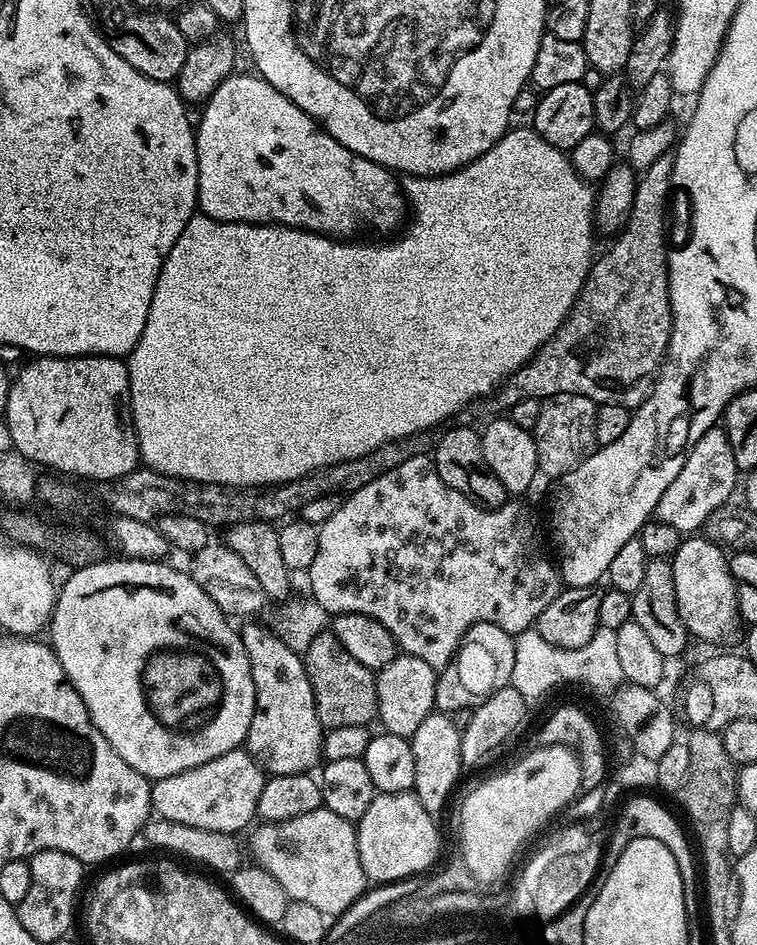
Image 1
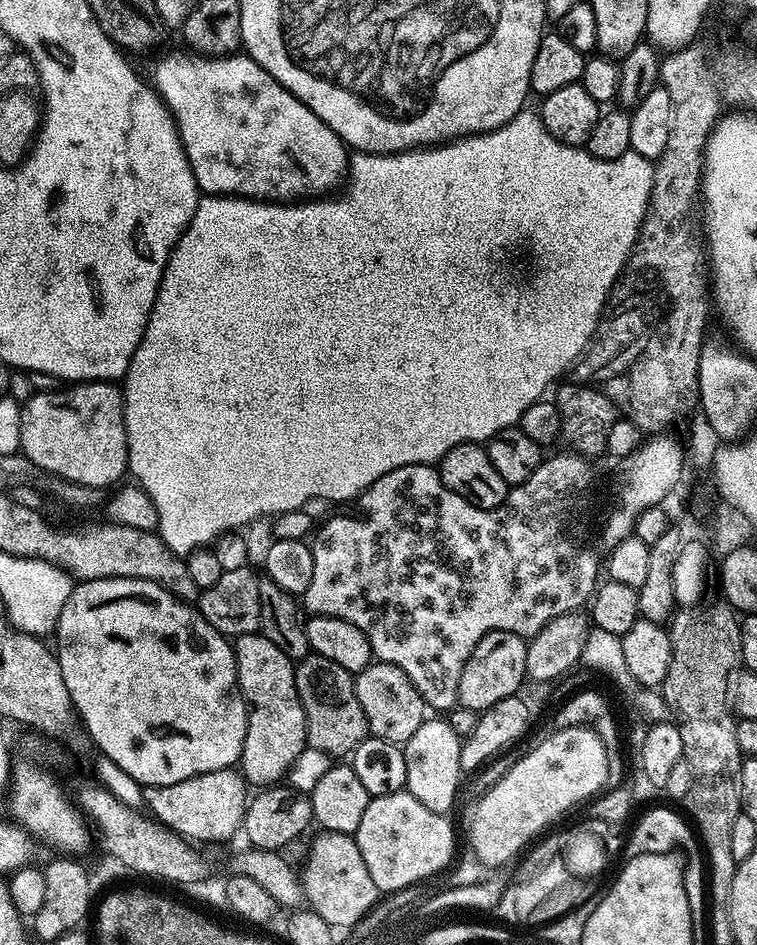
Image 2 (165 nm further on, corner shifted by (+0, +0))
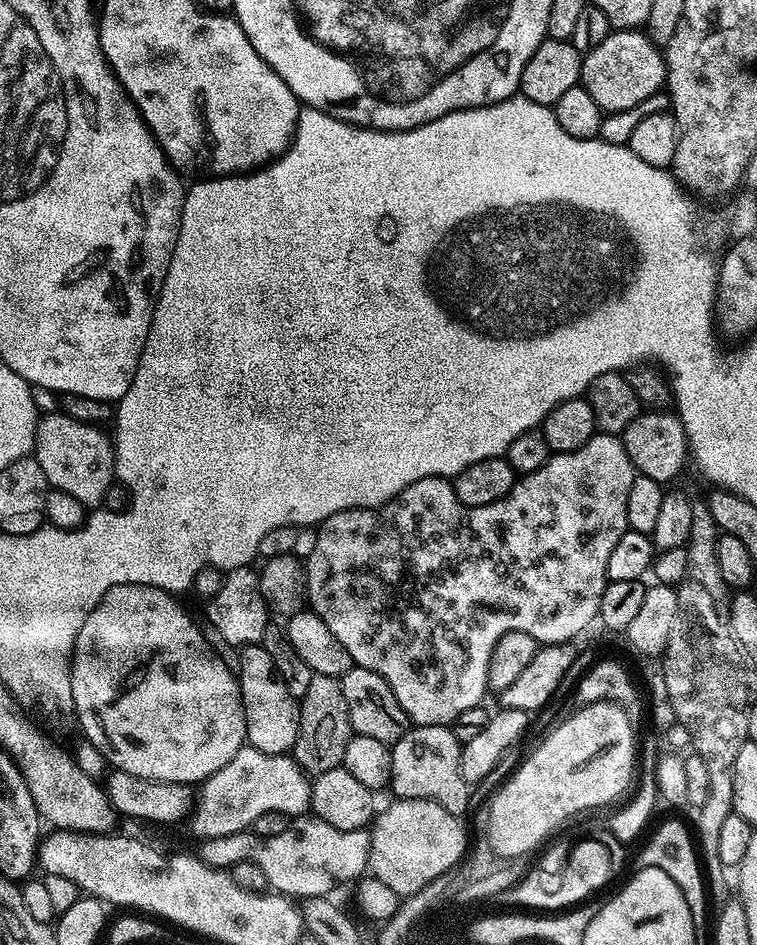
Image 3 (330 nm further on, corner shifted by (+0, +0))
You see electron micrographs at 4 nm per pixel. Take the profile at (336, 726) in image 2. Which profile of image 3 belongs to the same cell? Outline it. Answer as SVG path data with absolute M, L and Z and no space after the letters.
M313 675L310 687L304 696L299 697L298 703L300 737L296 740L294 749L296 763L309 774L319 774L341 767L346 754L346 742L350 742L354 733L339 679L335 676Z

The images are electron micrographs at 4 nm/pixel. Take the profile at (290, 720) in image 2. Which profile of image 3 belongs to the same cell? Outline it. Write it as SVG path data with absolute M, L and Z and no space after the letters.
M263 643L241 647L239 653L238 679L246 718L247 743L262 754L283 756L291 753L300 737L300 705L297 697L286 690L286 682L276 671L274 658L270 658Z

